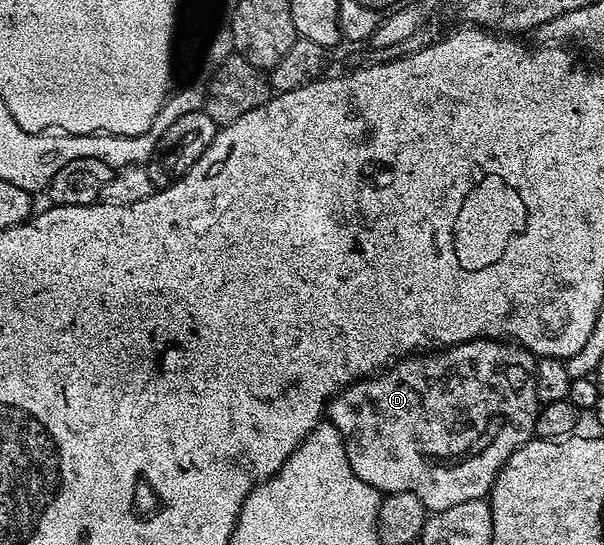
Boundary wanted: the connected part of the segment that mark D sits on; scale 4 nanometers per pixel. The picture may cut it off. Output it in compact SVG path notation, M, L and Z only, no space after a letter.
M472 339L470 343L456 343L454 347L443 347L430 350L428 353L414 353L400 361L394 362L384 373L376 377L366 377L349 384L337 392L327 404L328 422L339 429L343 437L343 445L347 449L347 461L351 461L351 469L355 469L355 477L359 481L367 481L377 491L406 491L415 493L419 501L423 501L426 512L432 513L451 509L451 505L463 505L463 501L485 499L493 487L497 471L523 444L534 438L537 429L537 412L539 404L535 393L535 373L537 359L525 347L515 341L499 339Z

